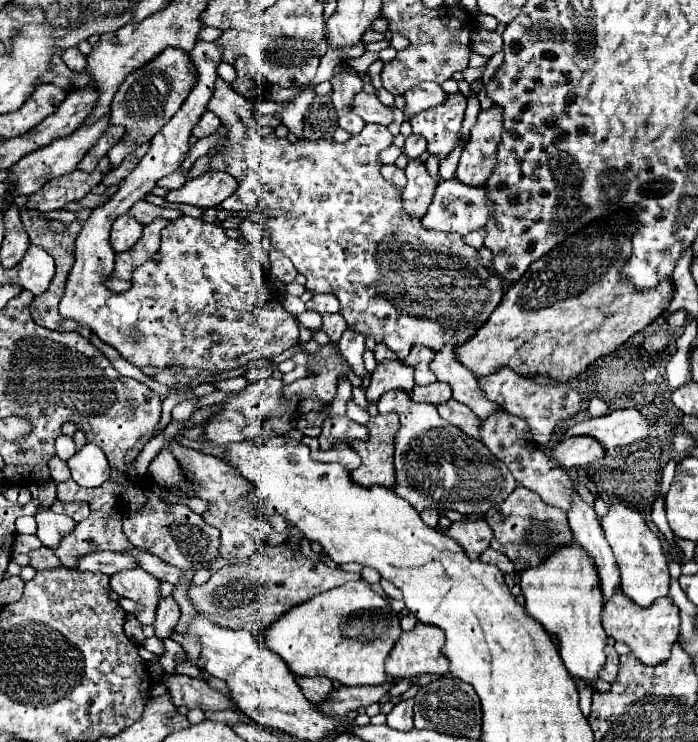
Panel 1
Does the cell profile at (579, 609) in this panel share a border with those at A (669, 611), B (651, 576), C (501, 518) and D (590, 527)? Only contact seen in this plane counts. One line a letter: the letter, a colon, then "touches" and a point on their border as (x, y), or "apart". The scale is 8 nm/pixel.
A: touches (601, 619)
B: apart
C: touches (548, 555)
D: touches (594, 563)

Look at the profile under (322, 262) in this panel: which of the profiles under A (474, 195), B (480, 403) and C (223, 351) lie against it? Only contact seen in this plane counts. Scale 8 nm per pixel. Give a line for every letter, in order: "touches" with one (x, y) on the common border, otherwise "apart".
A: touches (438, 231)
B: touches (444, 345)
C: touches (212, 93)

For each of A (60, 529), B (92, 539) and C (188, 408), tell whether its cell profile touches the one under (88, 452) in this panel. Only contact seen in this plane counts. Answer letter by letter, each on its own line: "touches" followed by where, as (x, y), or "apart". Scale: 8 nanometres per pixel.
A: apart
B: touches (88, 487)
C: apart

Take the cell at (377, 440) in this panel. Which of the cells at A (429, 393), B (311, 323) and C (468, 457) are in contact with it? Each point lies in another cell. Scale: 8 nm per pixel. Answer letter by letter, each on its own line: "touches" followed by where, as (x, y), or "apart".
A: apart
B: apart
C: touches (393, 443)

